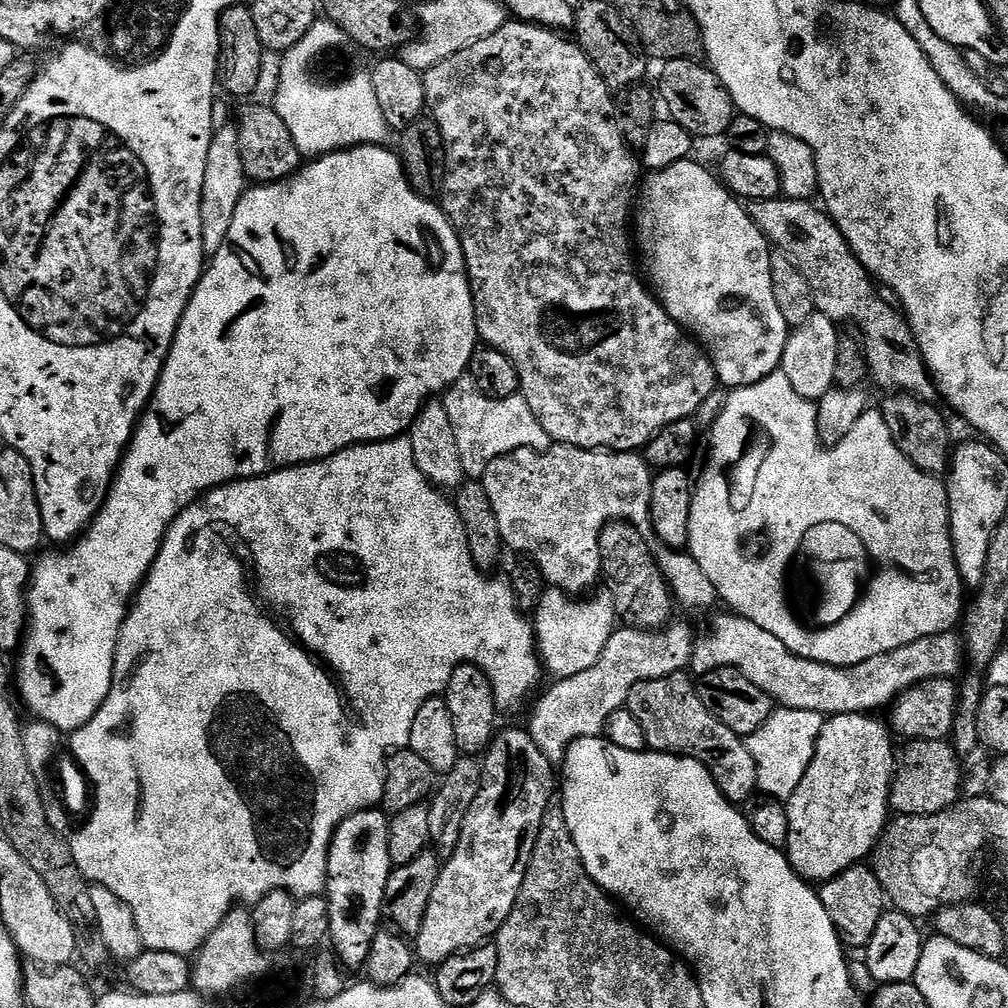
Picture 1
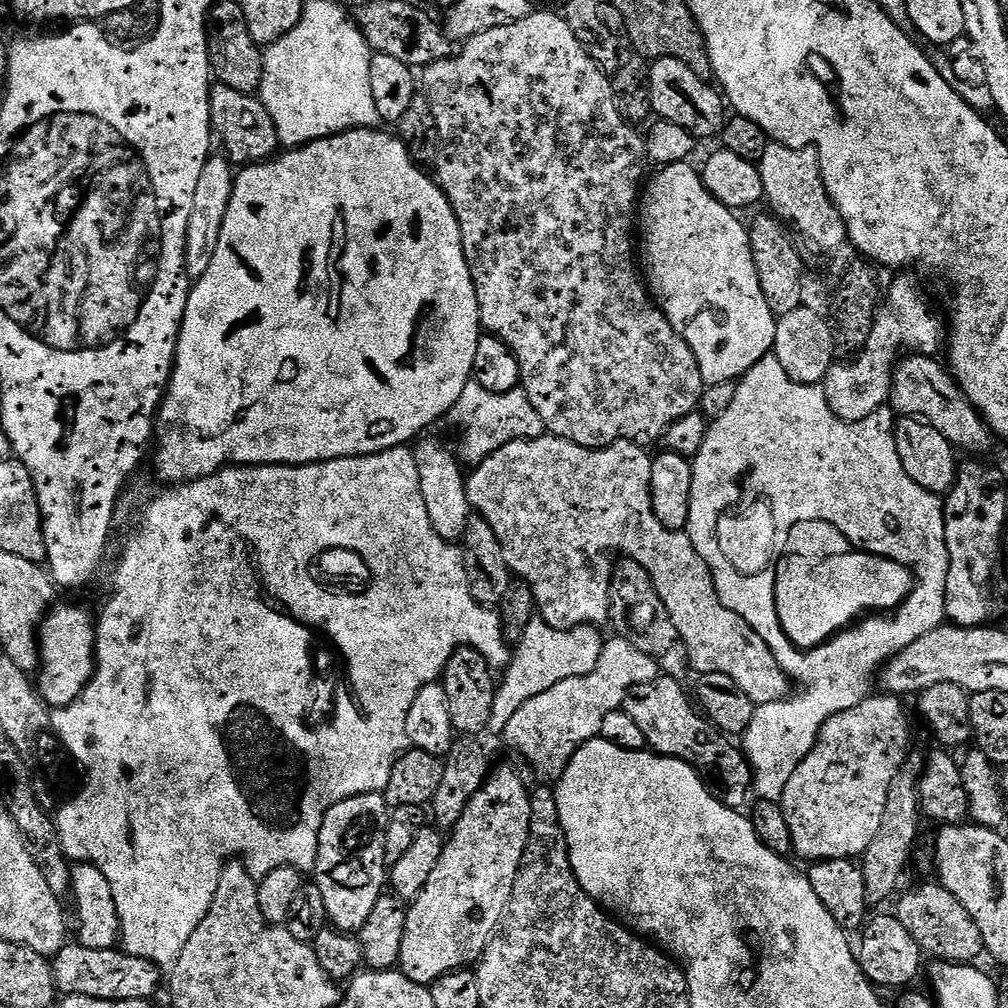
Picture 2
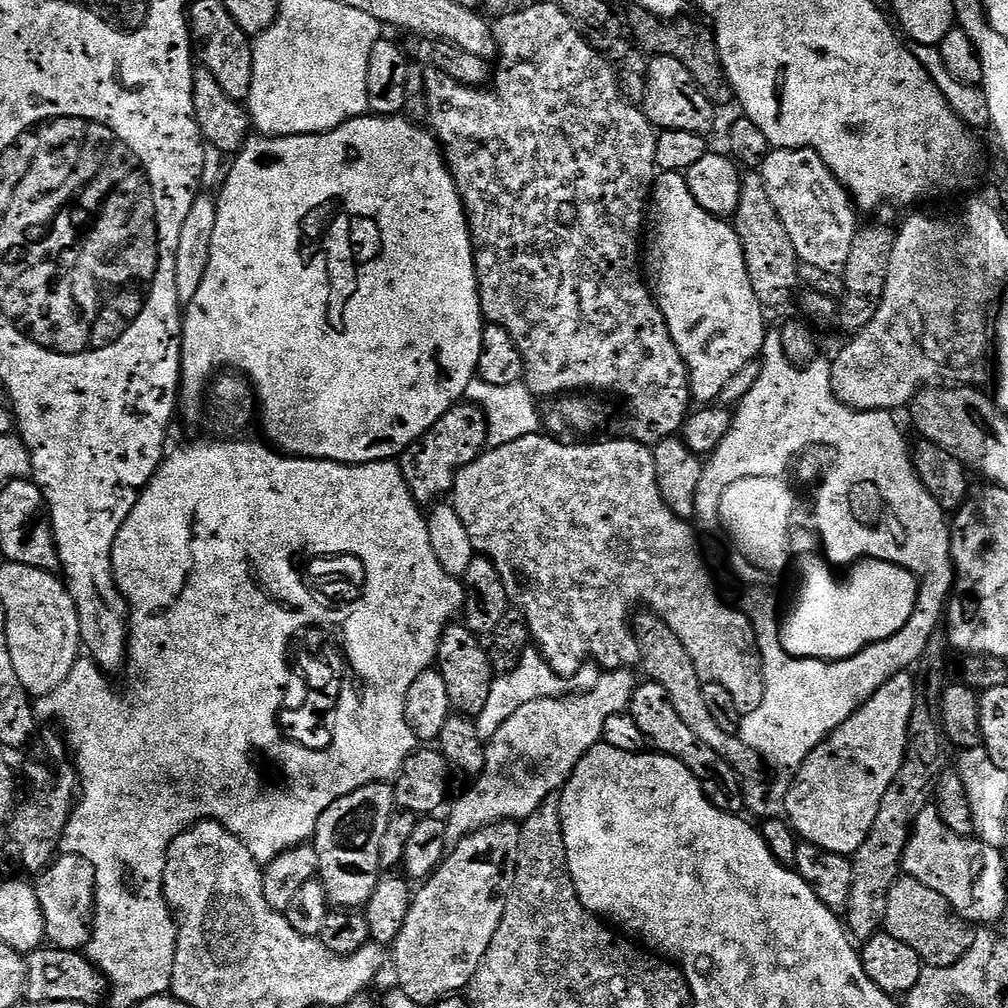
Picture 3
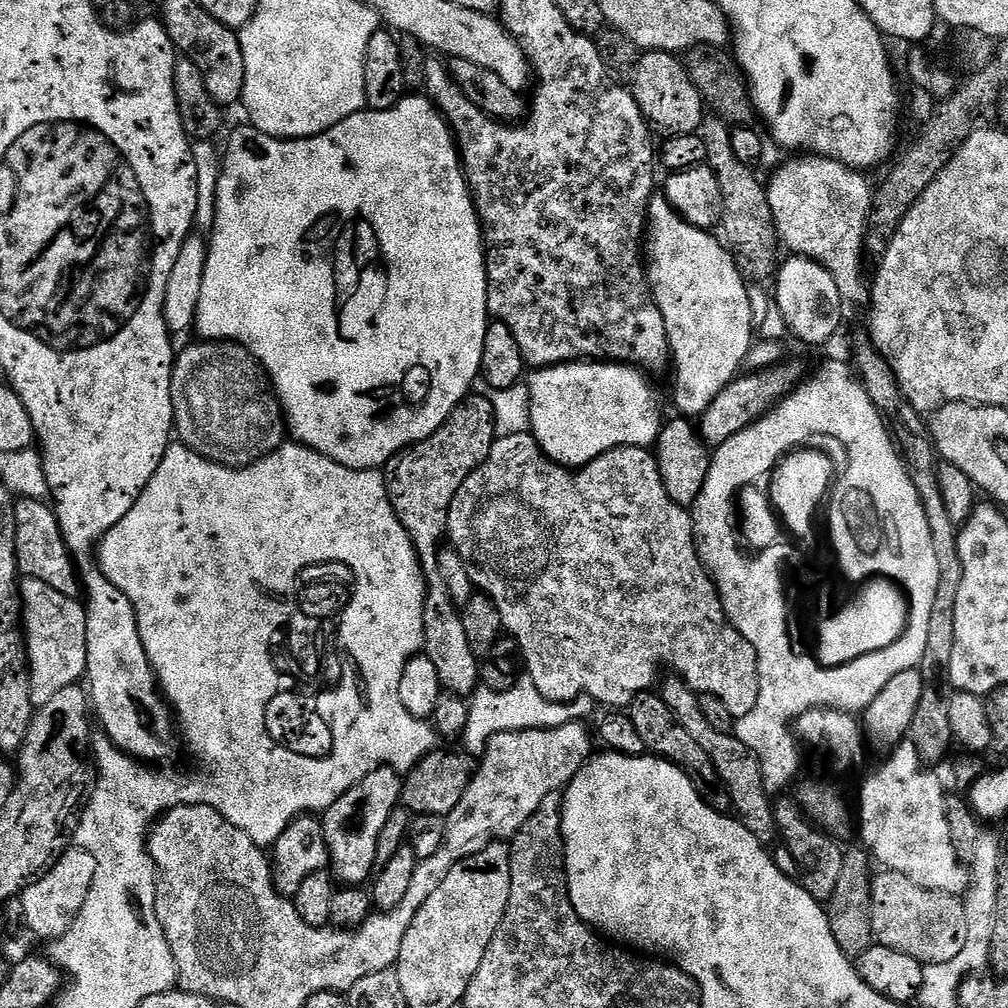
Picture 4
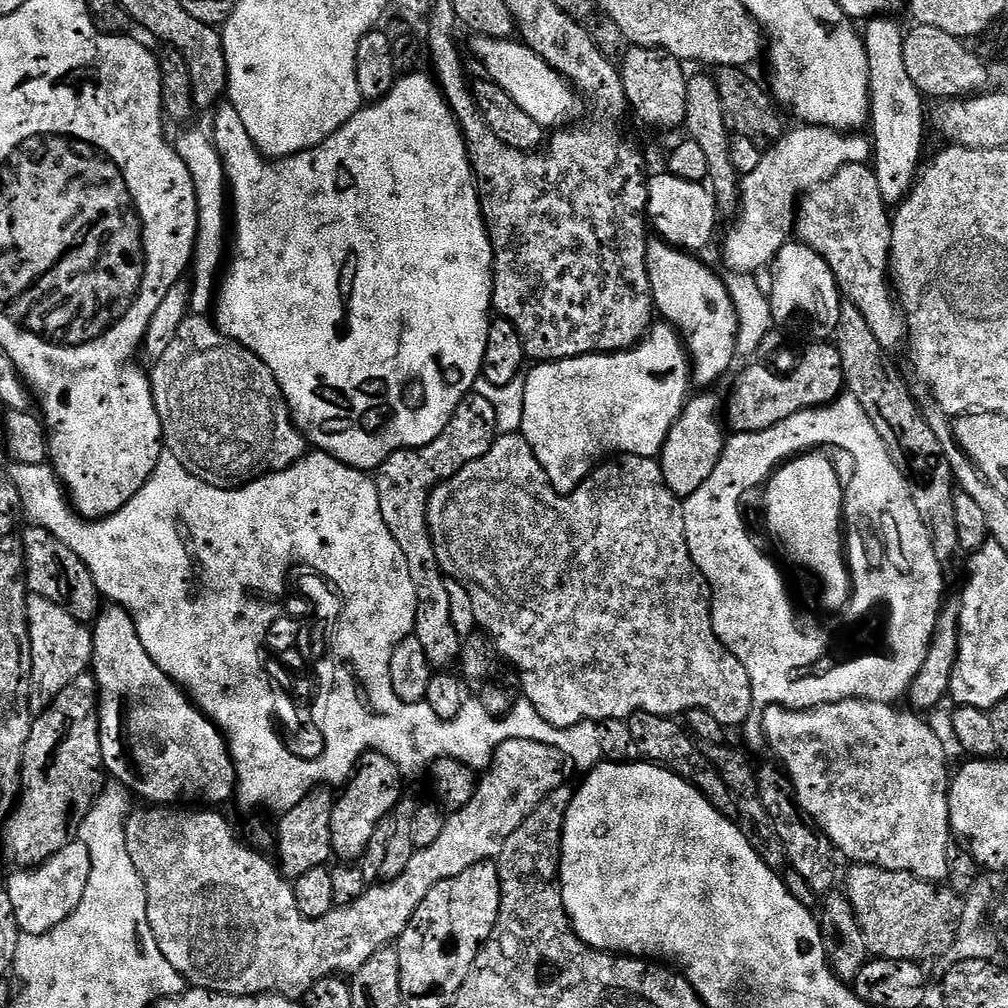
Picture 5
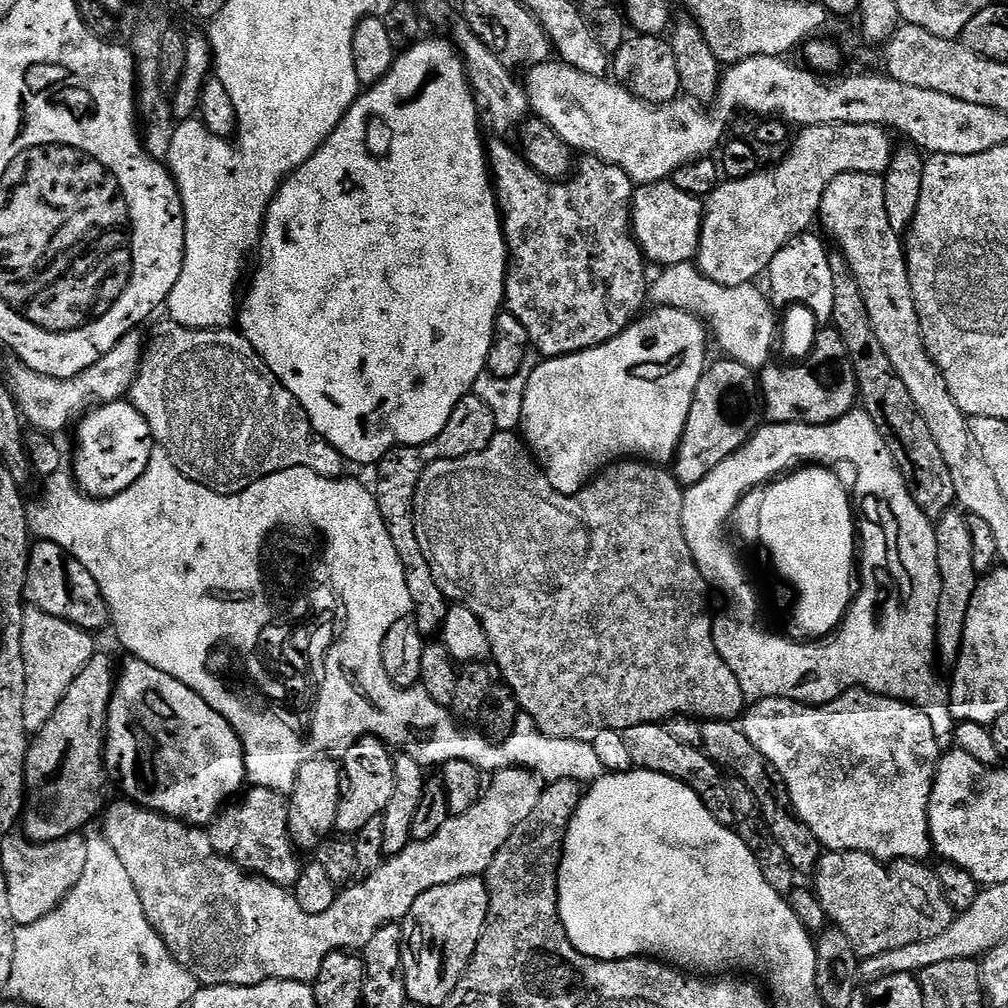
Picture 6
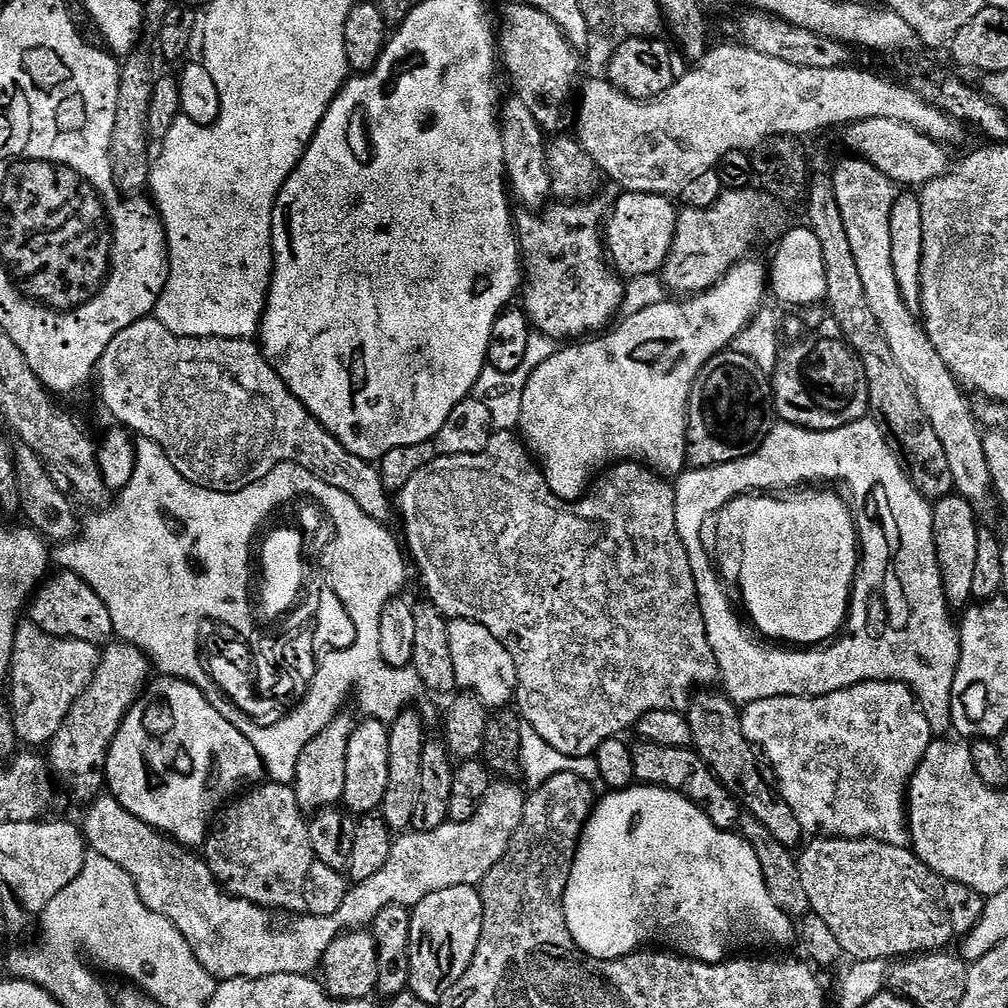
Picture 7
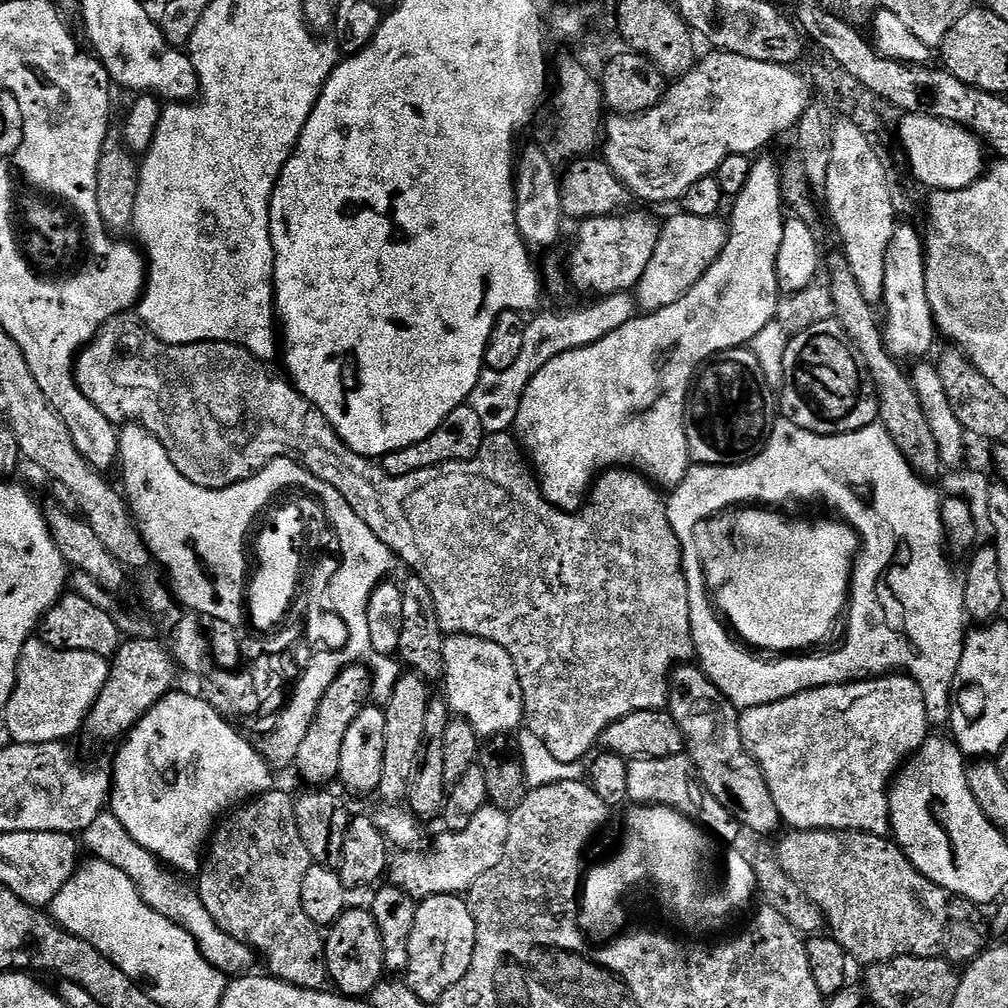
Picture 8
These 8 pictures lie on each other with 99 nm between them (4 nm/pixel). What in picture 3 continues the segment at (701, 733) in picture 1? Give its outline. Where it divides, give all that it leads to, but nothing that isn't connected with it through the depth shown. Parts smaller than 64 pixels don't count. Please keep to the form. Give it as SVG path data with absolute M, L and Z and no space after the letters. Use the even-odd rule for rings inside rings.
M651 682L637 683L636 693L632 695L630 714L634 718L634 722L638 722L638 730L642 730L649 745L657 753L682 761L695 774L697 780L703 784L706 798L712 805L718 810L733 814L745 811L740 779L736 777L734 770L723 758L714 750L710 750L710 746L706 746L706 742L702 742L702 738L698 738L698 734L694 734L694 730L690 730L690 726L686 726L686 722L682 722L682 718L678 718L678 710L674 710L674 706L670 702L666 690L662 690L662 686Z

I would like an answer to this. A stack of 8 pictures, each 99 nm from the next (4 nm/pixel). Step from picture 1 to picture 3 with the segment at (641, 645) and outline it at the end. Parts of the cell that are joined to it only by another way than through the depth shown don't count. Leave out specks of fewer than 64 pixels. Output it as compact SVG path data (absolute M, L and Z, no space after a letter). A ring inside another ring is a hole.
M627 668L608 670L603 673L601 682L589 693L577 692L575 695L542 698L519 707L504 726L499 727L491 740L487 741L484 753L486 762L480 775L471 781L472 784L456 801L453 799L452 813L446 816L448 821L448 839L455 842L485 828L487 824L499 822L523 822L527 820L546 798L557 795L564 783L570 779L578 762L591 748L596 747L604 739L606 718L610 714L628 712L632 695L636 693L638 677L635 671Z

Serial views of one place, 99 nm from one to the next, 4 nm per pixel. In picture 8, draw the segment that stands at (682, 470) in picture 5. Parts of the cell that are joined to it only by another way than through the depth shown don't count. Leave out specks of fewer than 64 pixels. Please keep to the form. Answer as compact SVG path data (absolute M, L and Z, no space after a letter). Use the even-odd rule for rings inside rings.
M751 347L732 348L729 352L717 355L697 371L688 394L688 402L684 405L688 455L696 464L744 464L753 460L768 445L768 435L772 432L777 412L777 397L766 382L762 366L758 366L758 358L752 353Z

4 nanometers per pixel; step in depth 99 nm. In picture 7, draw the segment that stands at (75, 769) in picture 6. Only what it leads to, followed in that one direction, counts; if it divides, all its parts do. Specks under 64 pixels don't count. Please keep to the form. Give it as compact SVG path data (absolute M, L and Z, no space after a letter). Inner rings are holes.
M123 642L109 643L100 653L92 681L74 702L70 714L66 714L62 726L50 741L46 756L51 769L58 776L60 774L83 802L91 802L105 791L108 752L122 726L124 715L140 699L153 672L153 665L140 648Z

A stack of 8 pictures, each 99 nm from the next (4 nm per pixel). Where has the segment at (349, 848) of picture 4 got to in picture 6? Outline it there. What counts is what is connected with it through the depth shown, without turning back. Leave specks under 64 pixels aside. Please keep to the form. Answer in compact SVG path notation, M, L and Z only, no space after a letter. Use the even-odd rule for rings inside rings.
M364 736L361 740L355 740L343 753L344 793L340 796L338 806L337 833L360 833L362 828L370 822L370 818L384 815L386 802L390 802L390 793L394 790L395 765L396 761L389 746L377 736Z

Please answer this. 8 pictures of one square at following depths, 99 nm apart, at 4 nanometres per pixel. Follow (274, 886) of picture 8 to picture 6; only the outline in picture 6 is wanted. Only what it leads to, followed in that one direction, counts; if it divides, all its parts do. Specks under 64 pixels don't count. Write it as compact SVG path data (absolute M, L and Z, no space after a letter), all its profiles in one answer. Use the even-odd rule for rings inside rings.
M249 787L239 799L229 803L217 815L211 825L210 835L214 850L234 861L245 872L280 884L286 889L291 889L298 882L302 856L288 829L288 801L285 793Z

